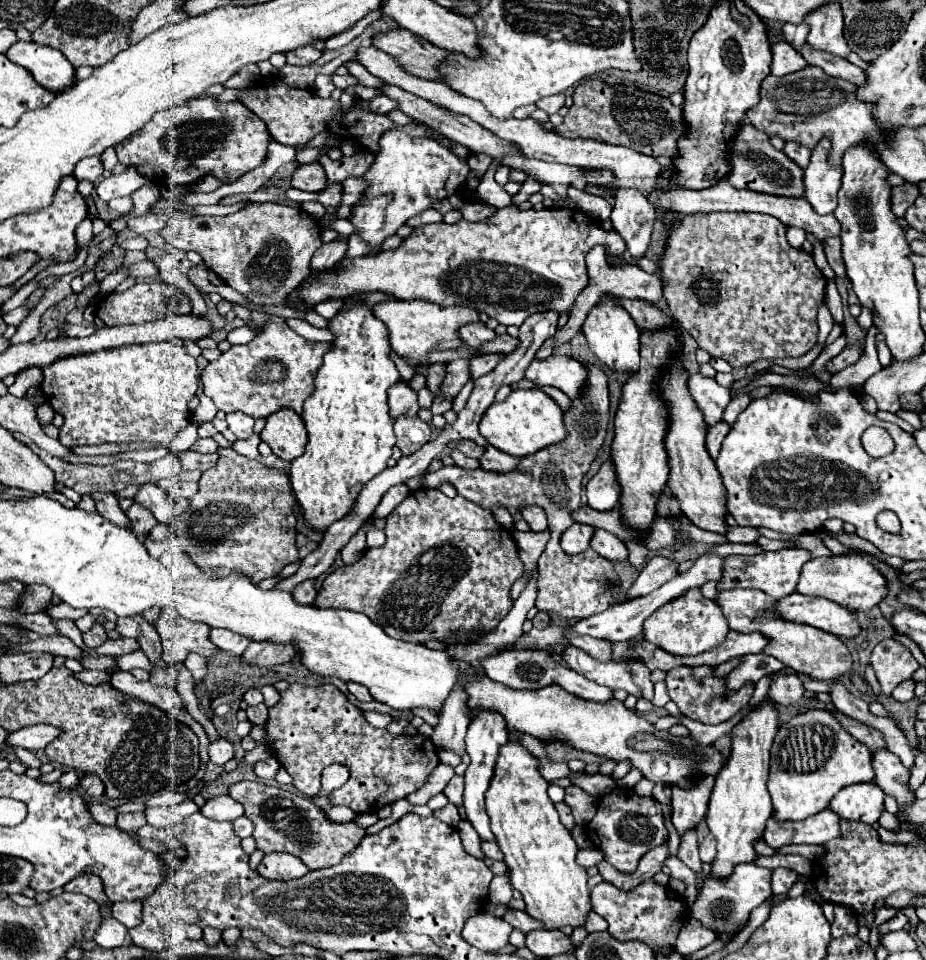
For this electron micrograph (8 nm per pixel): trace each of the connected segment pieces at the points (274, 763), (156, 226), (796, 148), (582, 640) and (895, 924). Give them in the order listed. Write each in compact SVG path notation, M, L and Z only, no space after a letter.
M270 756L268 760L262 760L262 762L258 762L258 764L254 766L256 776L262 778L262 780L272 780L274 774L276 774L276 770L278 770L278 760L272 758L272 756Z
M146 214L140 218L134 218L128 222L128 228L134 230L136 234L148 234L148 232L158 232L164 228L168 216L160 216L160 214Z
M784 144L784 154L794 162L798 164L802 170L808 168L810 164L810 150L800 146L800 144Z
M568 636L568 642L576 648L582 648L584 652L588 652L592 658L600 660L600 662L612 662L612 642L608 640L598 640L592 636Z
M899 912L893 919L879 927L878 934L881 936L889 932L901 930L903 929L904 925L908 923L908 921L908 917L902 912Z

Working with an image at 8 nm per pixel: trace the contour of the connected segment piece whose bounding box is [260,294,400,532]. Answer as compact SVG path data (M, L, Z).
M352 294L346 300L346 306L328 322L328 330L334 334L334 342L332 348L324 354L324 364L316 372L314 392L304 400L302 418L290 408L282 408L280 412L268 416L266 426L260 432L260 438L272 448L272 452L278 458L292 462L292 470L290 470L292 490L296 492L296 500L304 508L306 522L320 532L324 532L332 522L346 516L352 510L352 504L358 492L362 490L362 486L372 476L380 474L386 468L386 462L392 456L392 446L396 444L392 418L388 416L386 392L392 384L400 382L400 372L396 372L396 364L392 364L390 358L392 348L388 344L388 328L376 316L372 316L372 308L360 302L358 294Z

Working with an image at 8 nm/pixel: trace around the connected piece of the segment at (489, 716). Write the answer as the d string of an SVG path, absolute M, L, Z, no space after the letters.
M476 712L476 720L470 722L470 728L466 734L466 752L470 754L470 766L466 768L466 774L464 774L464 780L466 780L464 808L466 808L468 822L480 834L480 838L488 842L496 842L496 836L492 836L488 814L484 810L484 792L488 790L488 784L494 772L498 748L506 742L508 742L508 732L504 732L504 716L496 716L496 712Z

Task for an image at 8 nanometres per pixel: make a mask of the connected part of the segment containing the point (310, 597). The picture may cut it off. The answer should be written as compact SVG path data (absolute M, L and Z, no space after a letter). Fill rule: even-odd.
M306 580L306 582L302 582L302 584L298 584L296 588L294 588L294 592L292 592L292 596L296 598L296 602L300 602L300 604L312 604L314 600L316 600L316 588L314 588L314 582L316 580Z

